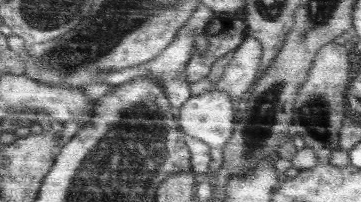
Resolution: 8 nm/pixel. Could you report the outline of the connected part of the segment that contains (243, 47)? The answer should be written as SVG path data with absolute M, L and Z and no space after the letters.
M246 33L240 46L234 51L230 63L226 65L220 82L214 83L208 77L196 84L191 84L192 95L201 95L213 89L228 91L235 102L244 99L259 73L262 45L256 37Z

